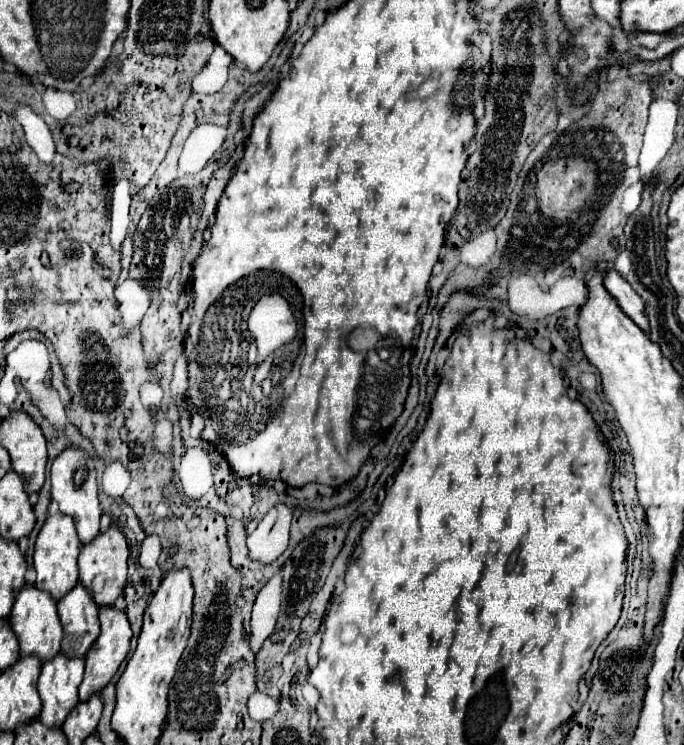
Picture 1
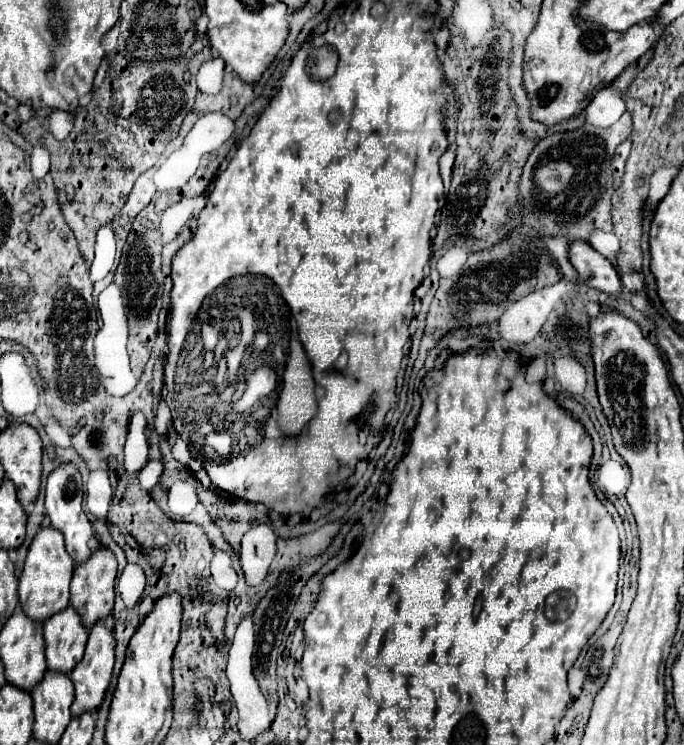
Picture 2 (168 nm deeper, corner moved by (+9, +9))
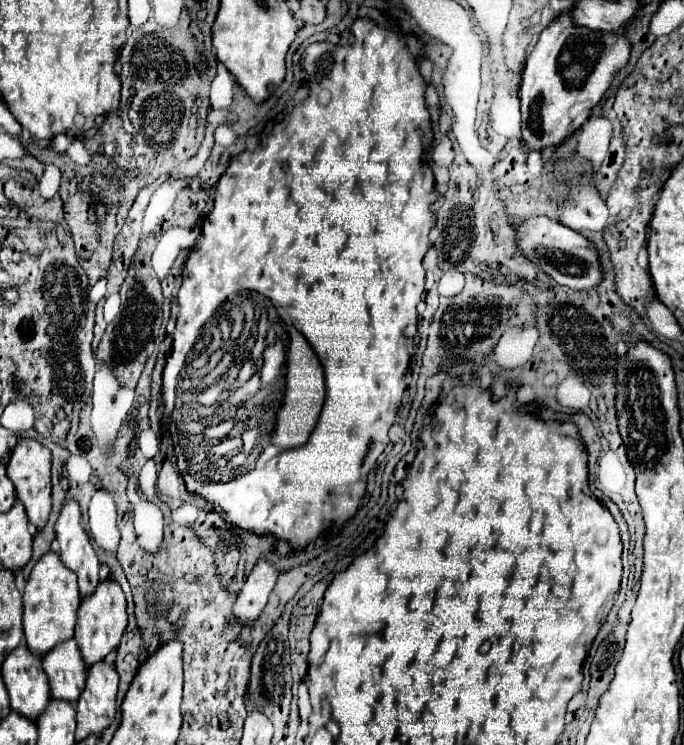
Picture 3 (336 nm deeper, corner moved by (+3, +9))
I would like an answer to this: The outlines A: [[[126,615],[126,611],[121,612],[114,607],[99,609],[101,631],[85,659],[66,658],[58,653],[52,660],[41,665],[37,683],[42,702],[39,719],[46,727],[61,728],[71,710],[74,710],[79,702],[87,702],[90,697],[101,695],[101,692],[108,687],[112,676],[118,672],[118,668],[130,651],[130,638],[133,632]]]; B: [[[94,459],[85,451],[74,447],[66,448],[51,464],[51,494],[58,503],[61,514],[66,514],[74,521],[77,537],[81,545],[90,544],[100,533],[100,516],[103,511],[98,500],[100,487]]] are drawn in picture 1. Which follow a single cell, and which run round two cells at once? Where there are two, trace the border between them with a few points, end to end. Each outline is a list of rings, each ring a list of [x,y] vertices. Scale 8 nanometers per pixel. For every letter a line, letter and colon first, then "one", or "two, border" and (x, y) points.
A: two, border (85, 659), (82, 678), (78, 687), (79, 701)
B: one

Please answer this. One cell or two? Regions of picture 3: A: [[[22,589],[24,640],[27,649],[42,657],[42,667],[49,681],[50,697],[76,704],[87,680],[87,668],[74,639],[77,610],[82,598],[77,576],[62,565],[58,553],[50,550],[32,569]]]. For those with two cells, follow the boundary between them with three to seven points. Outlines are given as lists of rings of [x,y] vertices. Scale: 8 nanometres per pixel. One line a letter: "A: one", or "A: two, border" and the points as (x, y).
A: two, border (73, 638), (61, 641), (42, 658)

